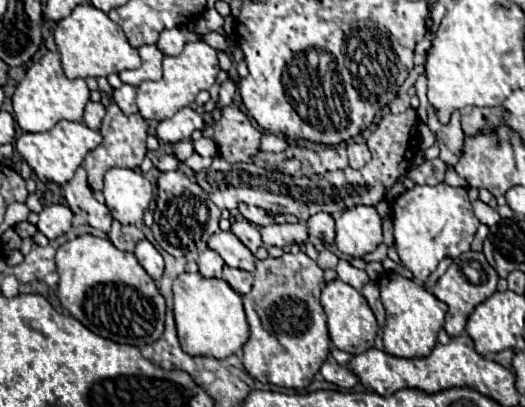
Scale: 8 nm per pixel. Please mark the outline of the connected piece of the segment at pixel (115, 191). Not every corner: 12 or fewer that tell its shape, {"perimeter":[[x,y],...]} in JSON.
{"perimeter":[[111,168],[105,204],[121,224],[141,224],[153,198],[137,170]]}

